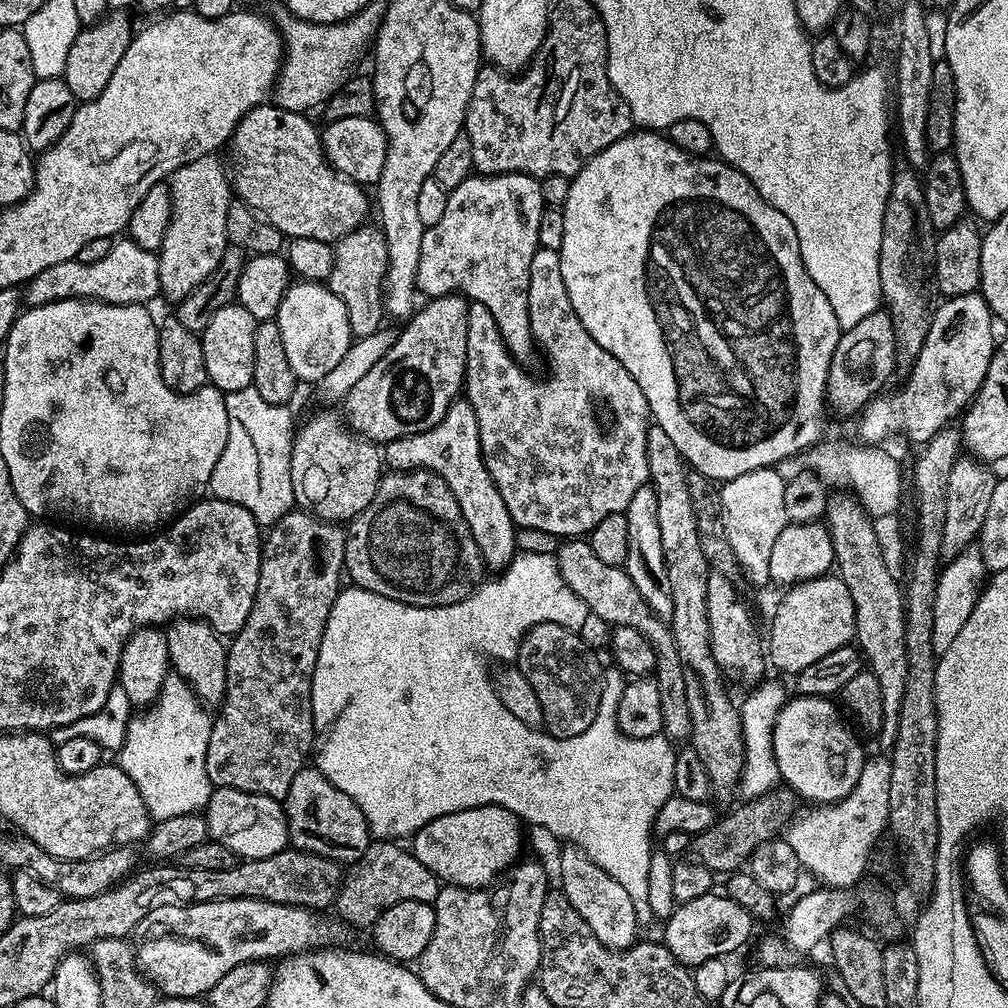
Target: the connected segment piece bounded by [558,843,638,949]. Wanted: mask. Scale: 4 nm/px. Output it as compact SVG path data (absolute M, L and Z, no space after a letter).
M565 843L560 852L560 884L559 891L564 893L564 897L582 914L582 919L586 921L586 926L594 930L594 938L602 942L607 948L629 948L637 943L638 925L636 922L636 911L634 902L630 902L630 894L602 866L590 862L582 849L576 845Z

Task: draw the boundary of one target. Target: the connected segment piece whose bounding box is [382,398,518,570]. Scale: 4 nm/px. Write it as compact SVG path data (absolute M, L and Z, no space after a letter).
M468 399L453 400L438 426L383 445L382 460L392 470L426 468L429 472L438 474L442 482L450 486L454 498L458 498L462 518L466 526L470 526L470 534L484 559L485 569L507 568L518 551L518 528L510 518L510 510L506 510L506 502L502 502L502 494L498 494L498 486L494 486L494 478L490 478L490 470L486 470L478 434L478 418L474 418L474 408L470 406Z

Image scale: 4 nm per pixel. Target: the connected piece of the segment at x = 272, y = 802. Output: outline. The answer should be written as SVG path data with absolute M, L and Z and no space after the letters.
M213 788L212 796L206 807L208 818L208 834L222 846L231 850L233 857L246 860L270 858L270 854L278 854L283 848L289 847L288 819L284 813L283 803L262 794L250 794L233 788Z

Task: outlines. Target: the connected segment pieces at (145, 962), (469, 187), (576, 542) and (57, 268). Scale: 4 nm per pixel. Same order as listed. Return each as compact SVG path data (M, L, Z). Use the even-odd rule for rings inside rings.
M250 898L215 900L186 906L158 906L158 910L150 910L150 914L142 918L134 933L135 939L140 939L140 945L137 943L134 948L136 963L165 997L200 998L212 989L214 982L219 982L229 970L234 970L234 966L242 962L273 958L272 956L283 958L294 952L306 952L327 945L332 928L316 916L319 915L310 908Z
M504 172L501 176L473 174L454 191L448 193L446 210L434 226L425 228L422 234L422 250L418 250L416 290L421 297L451 296L459 294L471 303L486 306L494 314L498 334L517 364L528 366L532 355L537 355L538 345L532 337L528 287L530 286L530 262L534 262L538 242L538 222L545 210L540 180L527 172Z
M565 539L557 547L554 555L566 586L570 586L570 590L574 590L574 594L578 594L578 598L586 602L589 613L595 619L597 616L598 619L605 620L608 626L617 628L630 626L652 643L652 648L657 654L654 679L658 686L658 694L662 698L663 735L673 742L687 741L691 737L692 727L690 706L686 706L684 663L681 662L676 649L676 640L672 636L671 627L656 616L654 610L650 610L650 606L646 606L642 594L638 594L638 588L634 586L634 582L630 582L630 574L621 566L606 566L606 562L601 562L594 555L594 550L588 545L587 539Z
M127 238L119 239L112 245L109 254L101 261L82 263L81 260L67 260L42 270L24 288L24 302L27 307L48 305L50 302L92 299L105 304L148 304L159 295L157 255L142 250L140 246Z

